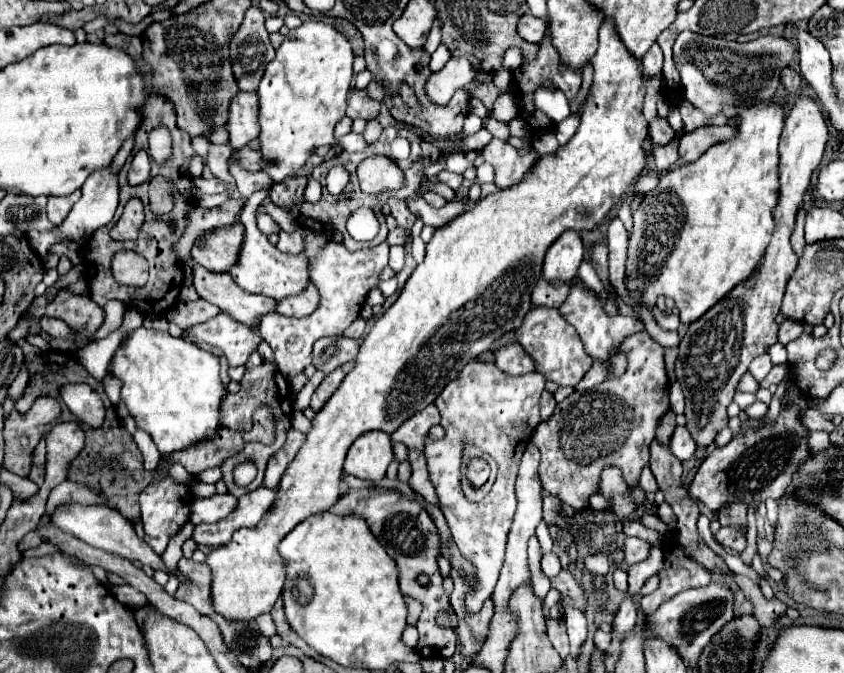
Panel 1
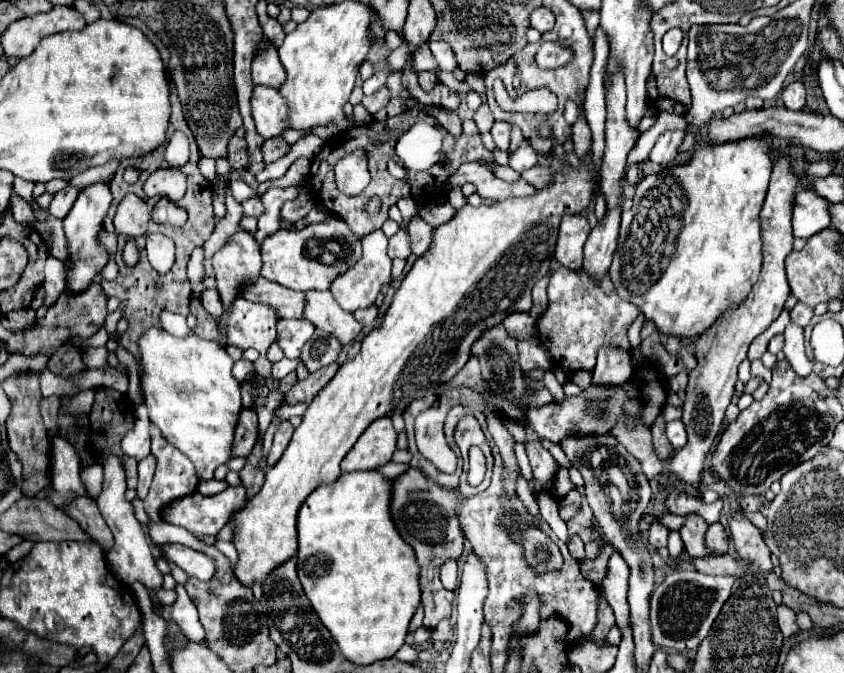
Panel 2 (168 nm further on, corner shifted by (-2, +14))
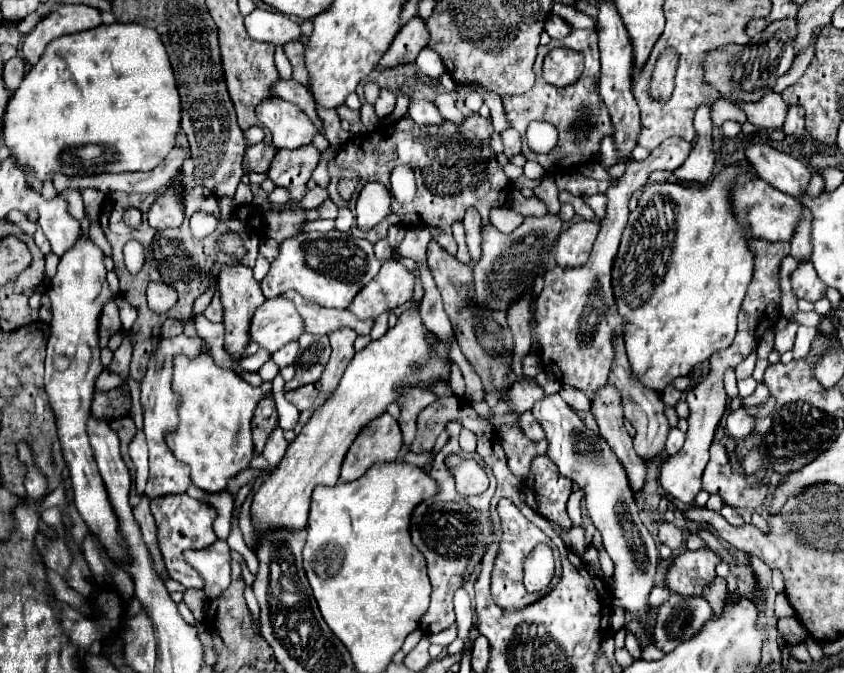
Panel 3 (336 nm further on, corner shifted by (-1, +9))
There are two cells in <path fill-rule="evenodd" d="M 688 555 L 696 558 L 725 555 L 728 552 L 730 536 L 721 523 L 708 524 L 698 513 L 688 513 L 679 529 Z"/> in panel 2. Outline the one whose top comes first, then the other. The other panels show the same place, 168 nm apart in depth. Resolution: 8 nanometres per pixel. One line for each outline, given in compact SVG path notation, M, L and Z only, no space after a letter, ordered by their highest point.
M688 513L684 524L679 529L684 548L688 555L696 558L713 556L713 552L705 545L705 534L709 524L698 513Z
M721 523L709 524L709 529L705 534L705 545L713 554L725 555L728 552L730 536Z

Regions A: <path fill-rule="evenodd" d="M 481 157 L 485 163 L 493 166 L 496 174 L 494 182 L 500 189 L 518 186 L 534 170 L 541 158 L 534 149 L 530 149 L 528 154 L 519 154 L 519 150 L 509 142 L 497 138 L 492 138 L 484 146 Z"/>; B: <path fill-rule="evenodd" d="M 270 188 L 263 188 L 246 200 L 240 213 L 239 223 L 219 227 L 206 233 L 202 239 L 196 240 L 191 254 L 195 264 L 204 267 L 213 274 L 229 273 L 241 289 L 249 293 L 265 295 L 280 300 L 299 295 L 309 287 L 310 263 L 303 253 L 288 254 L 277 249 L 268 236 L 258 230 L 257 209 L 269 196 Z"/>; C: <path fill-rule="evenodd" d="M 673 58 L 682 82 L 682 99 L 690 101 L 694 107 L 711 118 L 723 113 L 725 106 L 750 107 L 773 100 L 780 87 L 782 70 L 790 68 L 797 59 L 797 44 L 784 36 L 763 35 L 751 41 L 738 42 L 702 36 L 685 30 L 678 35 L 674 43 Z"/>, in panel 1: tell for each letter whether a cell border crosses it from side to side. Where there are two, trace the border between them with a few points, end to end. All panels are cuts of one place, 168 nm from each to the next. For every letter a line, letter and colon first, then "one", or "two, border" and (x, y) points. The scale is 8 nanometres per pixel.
A: one
B: two, border (239, 222), (244, 228), (244, 238), (237, 262), (229, 272)
C: one

